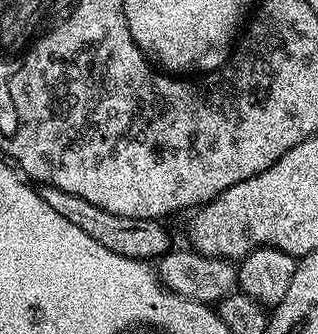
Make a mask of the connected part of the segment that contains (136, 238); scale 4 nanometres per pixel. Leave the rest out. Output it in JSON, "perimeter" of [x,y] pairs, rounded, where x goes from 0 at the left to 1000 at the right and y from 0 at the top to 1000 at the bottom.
{"perimeter":[[[157,554],[126,557],[123,566],[135,608],[151,608],[198,656],[236,668],[264,698],[286,704],[299,728],[324,728],[343,751],[362,751],[368,763],[409,769],[428,781],[478,784],[531,754],[538,725],[531,698],[516,686],[503,659],[478,650],[377,650],[349,644],[349,632],[324,632],[324,620],[299,620],[299,608],[274,608],[274,596],[248,596],[248,584],[223,584],[214,572],[186,572],[186,560]]]}

